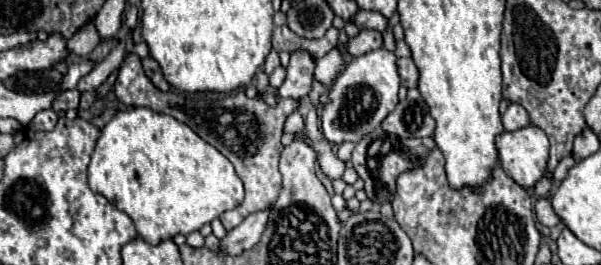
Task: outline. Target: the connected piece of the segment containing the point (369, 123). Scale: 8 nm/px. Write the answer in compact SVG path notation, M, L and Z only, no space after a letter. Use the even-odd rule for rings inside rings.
M379 48L353 58L329 90L331 102L321 112L325 138L335 144L359 142L363 136L373 132L391 110L395 110L399 104L399 86L401 78L397 72L397 56L393 52Z

